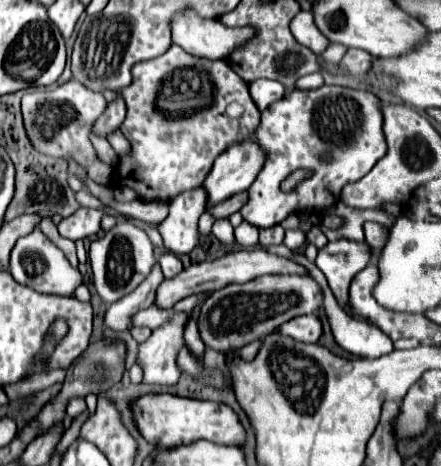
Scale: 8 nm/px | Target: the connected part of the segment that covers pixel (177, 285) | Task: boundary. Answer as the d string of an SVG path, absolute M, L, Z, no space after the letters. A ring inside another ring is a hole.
M255 246L253 250L235 250L235 252L229 252L217 260L211 260L211 262L201 262L201 264L193 264L189 266L187 270L183 270L179 276L171 278L171 280L165 280L159 290L157 290L157 306L159 308L165 308L169 310L175 302L187 298L187 296L193 296L193 294L201 294L201 292L215 292L227 284L233 284L233 282L249 282L249 280L255 280L259 276L265 276L265 274L305 274L307 270L291 260L285 260L285 258L279 258L275 254L269 254L265 252L261 246Z

